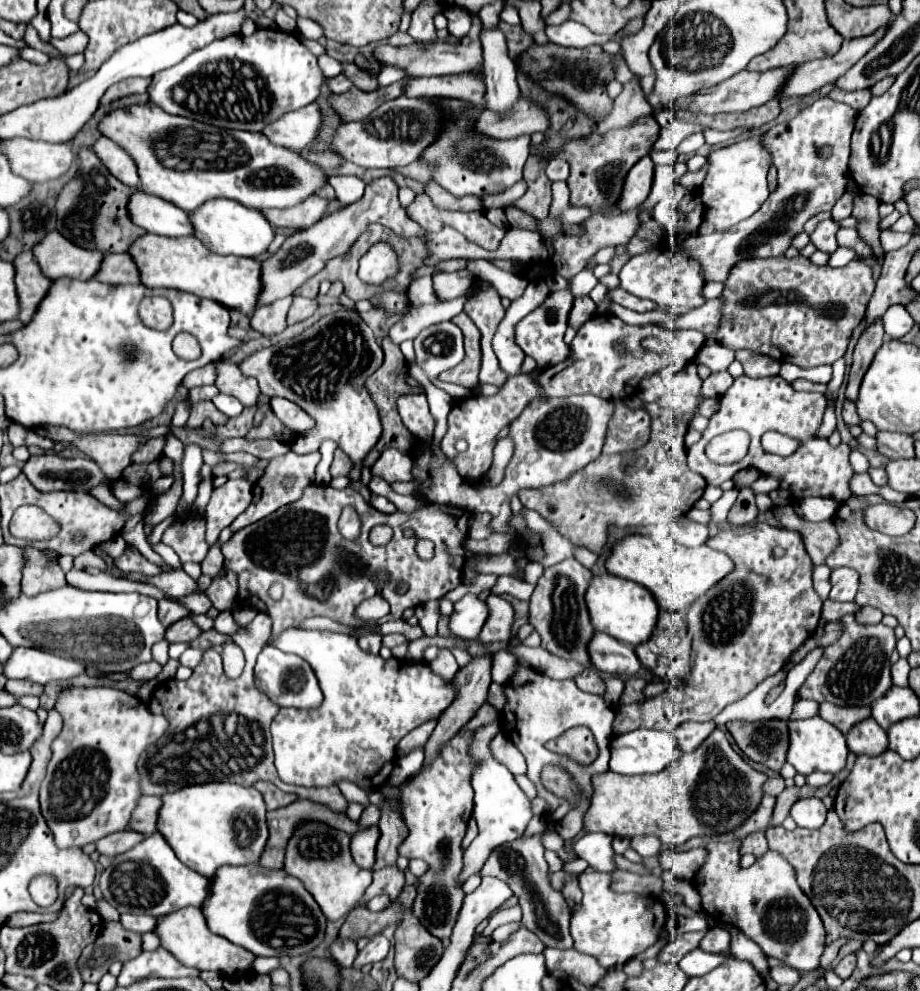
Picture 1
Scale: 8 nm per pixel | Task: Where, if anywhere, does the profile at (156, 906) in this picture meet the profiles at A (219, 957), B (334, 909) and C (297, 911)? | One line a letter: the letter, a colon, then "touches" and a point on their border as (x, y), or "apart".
A: touches (178, 910)
B: apart
C: touches (208, 894)

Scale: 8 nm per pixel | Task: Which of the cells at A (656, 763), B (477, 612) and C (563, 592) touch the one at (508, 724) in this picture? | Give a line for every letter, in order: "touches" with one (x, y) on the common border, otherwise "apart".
A: touches (608, 744)
B: apart
C: touches (584, 690)

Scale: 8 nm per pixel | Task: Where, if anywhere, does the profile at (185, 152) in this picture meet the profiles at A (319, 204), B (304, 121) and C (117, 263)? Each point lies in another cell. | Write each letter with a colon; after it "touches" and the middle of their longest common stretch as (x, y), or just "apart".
A: touches (290, 206)
B: touches (278, 144)
C: apart

